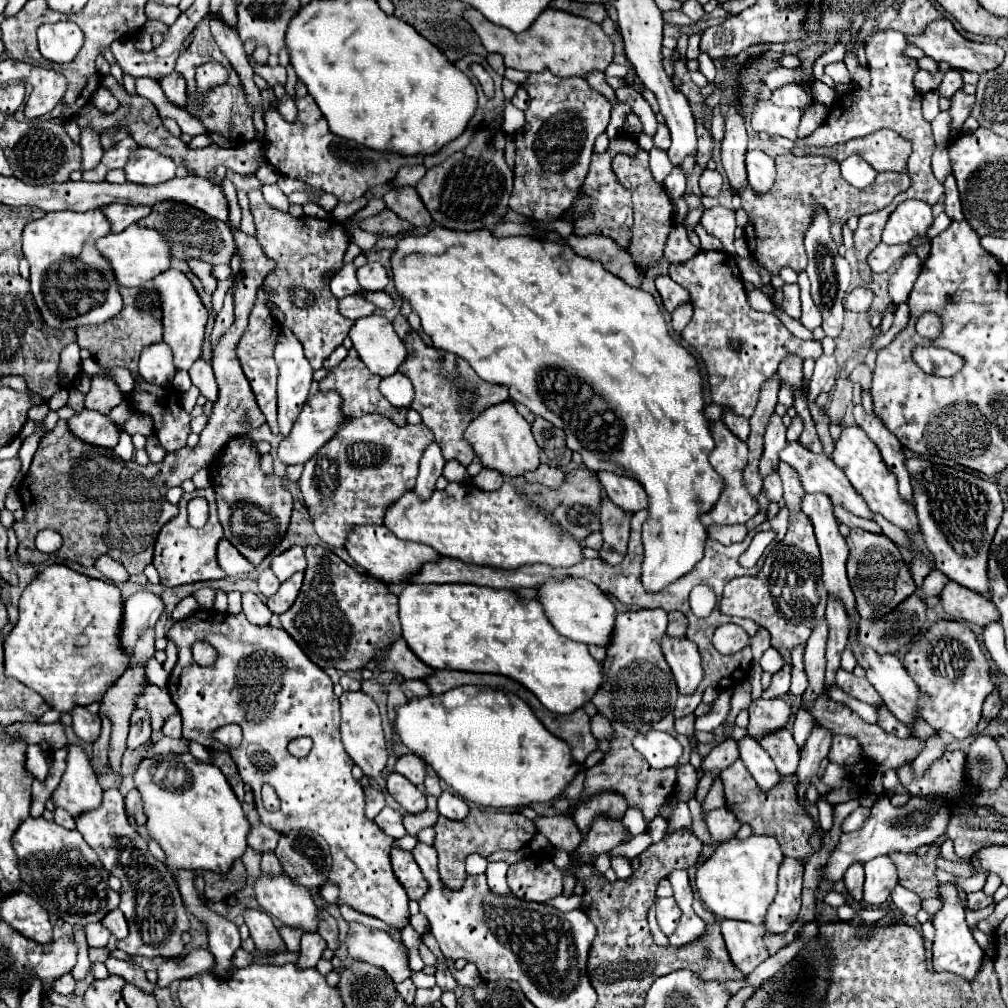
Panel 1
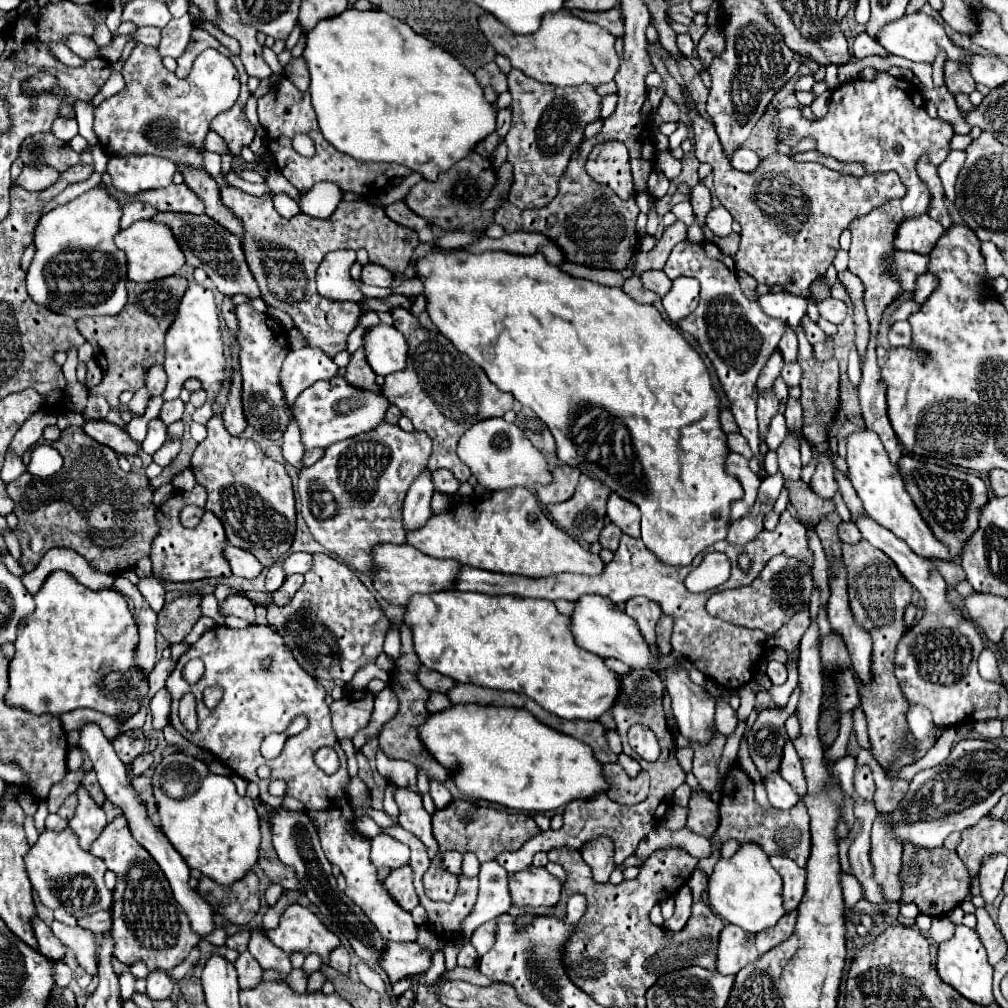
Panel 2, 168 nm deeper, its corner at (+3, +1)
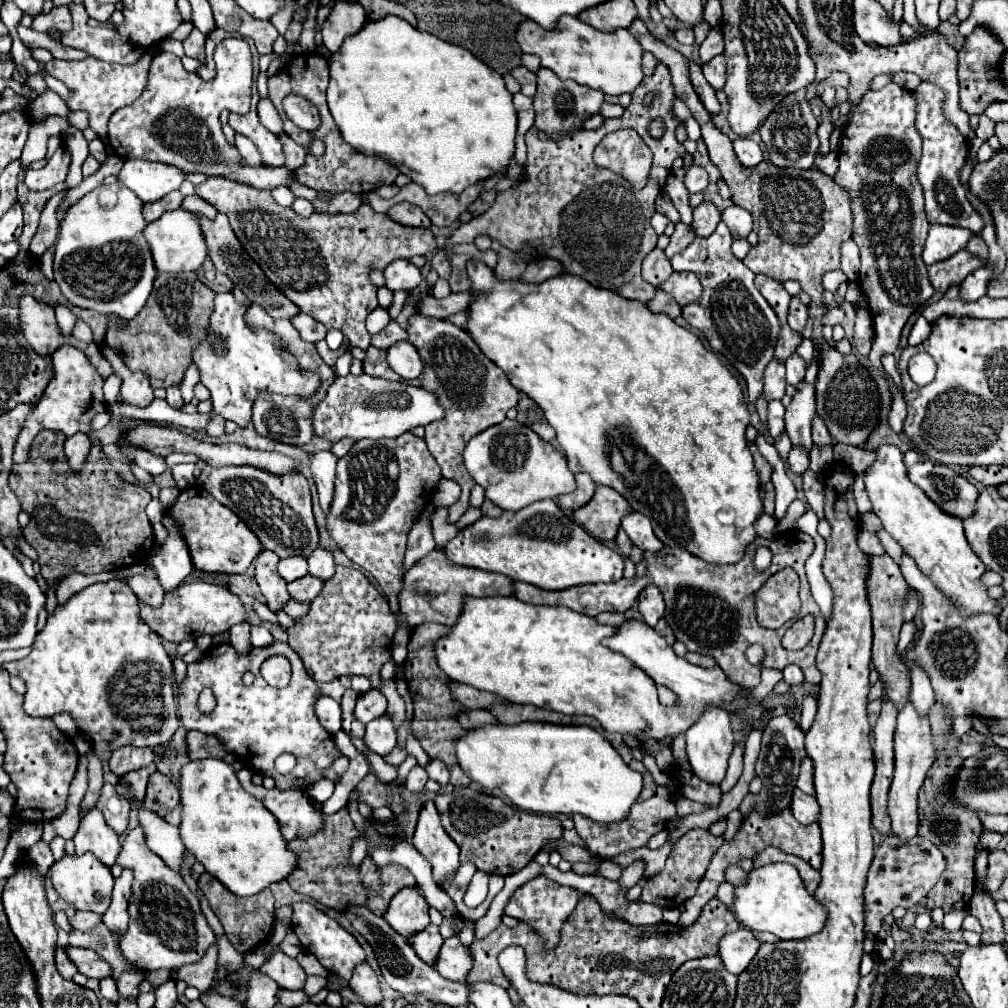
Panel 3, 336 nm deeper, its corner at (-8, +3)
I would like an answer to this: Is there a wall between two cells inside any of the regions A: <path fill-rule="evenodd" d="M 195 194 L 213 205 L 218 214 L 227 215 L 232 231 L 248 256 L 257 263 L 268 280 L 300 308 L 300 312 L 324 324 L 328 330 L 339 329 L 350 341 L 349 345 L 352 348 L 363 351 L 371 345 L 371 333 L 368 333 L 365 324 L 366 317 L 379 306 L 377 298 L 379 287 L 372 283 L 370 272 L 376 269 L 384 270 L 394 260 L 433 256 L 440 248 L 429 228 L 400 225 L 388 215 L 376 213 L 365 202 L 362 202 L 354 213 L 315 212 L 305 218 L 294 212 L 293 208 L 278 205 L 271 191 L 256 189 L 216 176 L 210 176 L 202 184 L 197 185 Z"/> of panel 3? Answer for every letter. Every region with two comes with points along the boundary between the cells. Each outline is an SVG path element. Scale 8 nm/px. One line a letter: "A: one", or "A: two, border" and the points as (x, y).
A: one

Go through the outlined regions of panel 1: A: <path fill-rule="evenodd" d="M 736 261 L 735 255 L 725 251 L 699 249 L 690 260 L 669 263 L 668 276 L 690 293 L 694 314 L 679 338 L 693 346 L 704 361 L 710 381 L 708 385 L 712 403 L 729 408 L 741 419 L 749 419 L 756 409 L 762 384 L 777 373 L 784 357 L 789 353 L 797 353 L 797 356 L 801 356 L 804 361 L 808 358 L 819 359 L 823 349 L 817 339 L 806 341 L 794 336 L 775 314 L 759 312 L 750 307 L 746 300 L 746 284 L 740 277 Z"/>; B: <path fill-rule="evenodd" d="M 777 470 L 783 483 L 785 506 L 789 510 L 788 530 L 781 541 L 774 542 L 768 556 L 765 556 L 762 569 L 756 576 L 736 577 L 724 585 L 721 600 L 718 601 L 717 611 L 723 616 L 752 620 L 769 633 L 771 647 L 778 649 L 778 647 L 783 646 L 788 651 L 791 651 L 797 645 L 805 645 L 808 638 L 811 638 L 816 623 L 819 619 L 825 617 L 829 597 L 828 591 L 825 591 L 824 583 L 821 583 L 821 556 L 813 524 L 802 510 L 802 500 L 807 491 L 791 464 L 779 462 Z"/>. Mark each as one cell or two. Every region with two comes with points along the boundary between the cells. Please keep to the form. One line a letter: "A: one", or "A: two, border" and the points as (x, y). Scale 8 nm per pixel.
A: one
B: one

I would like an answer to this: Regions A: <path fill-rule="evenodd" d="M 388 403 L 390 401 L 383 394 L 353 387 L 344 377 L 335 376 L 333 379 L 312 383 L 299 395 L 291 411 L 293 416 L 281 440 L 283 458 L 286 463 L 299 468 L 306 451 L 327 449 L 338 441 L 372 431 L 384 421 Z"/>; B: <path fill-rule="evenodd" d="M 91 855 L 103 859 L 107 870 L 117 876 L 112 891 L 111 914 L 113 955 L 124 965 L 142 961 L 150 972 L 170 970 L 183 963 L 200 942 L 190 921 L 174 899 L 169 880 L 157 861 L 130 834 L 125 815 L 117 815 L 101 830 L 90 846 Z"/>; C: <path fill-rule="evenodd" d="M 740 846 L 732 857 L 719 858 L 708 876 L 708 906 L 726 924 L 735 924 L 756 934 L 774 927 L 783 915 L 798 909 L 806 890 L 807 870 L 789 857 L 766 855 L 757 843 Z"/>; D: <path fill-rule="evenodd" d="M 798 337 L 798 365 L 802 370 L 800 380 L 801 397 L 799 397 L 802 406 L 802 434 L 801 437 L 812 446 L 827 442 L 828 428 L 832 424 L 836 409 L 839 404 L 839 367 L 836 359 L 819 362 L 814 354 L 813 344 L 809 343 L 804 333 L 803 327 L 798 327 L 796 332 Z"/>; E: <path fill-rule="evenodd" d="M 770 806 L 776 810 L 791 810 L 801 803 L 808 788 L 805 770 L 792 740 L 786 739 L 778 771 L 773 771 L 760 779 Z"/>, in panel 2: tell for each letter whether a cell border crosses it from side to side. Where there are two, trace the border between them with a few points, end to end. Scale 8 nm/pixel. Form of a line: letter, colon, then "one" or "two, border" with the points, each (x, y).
A: two, border (293, 415), (299, 428), (300, 443), (306, 450)
B: one
C: two, border (770, 856), (769, 862), (781, 879), (781, 903), (785, 913)
D: one
E: two, border (778, 771), (778, 774), (802, 797)

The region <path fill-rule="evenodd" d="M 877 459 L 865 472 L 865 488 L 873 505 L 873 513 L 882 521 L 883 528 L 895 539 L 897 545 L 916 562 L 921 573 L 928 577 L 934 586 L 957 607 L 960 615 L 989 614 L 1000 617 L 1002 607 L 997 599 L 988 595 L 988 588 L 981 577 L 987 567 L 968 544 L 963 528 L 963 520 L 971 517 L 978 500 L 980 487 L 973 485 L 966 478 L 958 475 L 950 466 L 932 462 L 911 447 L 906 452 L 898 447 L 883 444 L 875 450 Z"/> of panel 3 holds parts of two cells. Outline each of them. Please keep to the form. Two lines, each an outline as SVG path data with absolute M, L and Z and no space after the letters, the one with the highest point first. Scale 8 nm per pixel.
M890 444L875 450L877 459L865 472L865 488L873 505L873 513L882 521L883 528L897 545L916 562L921 573L957 607L960 615L989 614L1000 617L1002 607L988 595L981 577L987 567L968 544L963 520L945 513L924 491L908 477L903 451Z
M914 447L903 452L903 461L910 480L918 485L940 509L943 509L945 513L952 514L953 517L959 517L960 520L971 517L976 506L976 500L978 500L980 487L958 475L950 466L926 459Z

